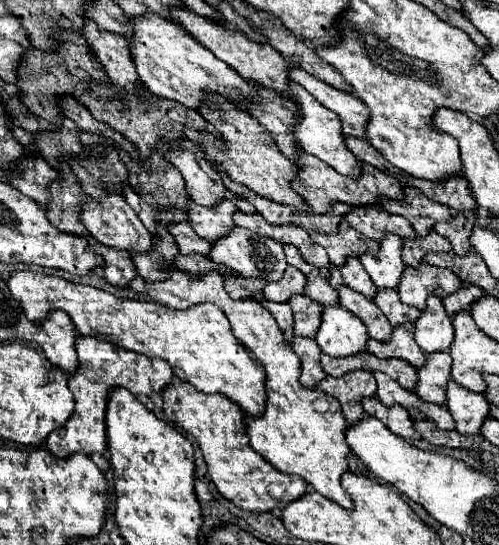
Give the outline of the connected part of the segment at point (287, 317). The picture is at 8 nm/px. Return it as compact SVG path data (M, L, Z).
M260 296L260 298L254 298L256 302L260 302L272 316L274 316L274 320L278 322L278 326L280 326L280 330L282 330L282 334L284 334L284 338L288 340L288 342L292 342L292 338L294 338L294 318L292 318L292 308L288 306L288 304L276 304L276 302L266 302L264 300L264 296Z

